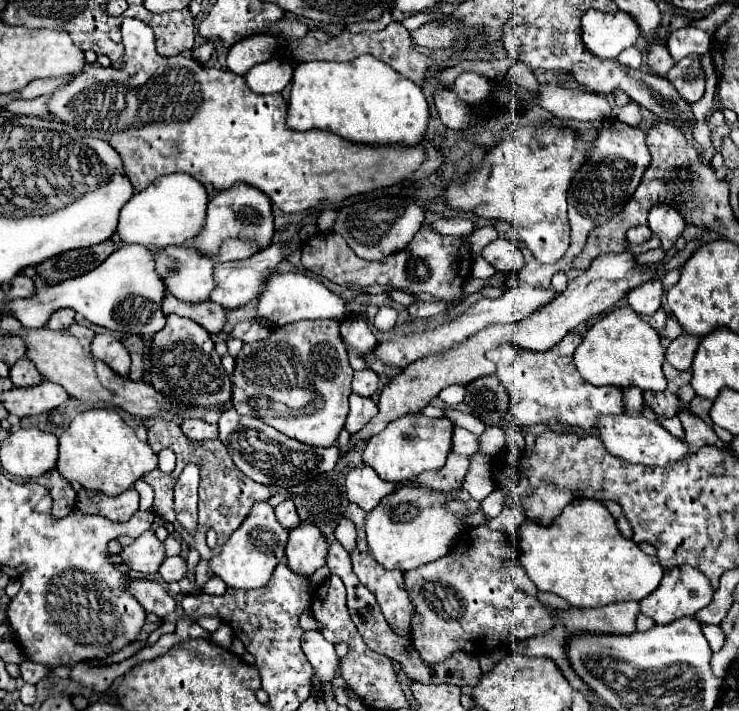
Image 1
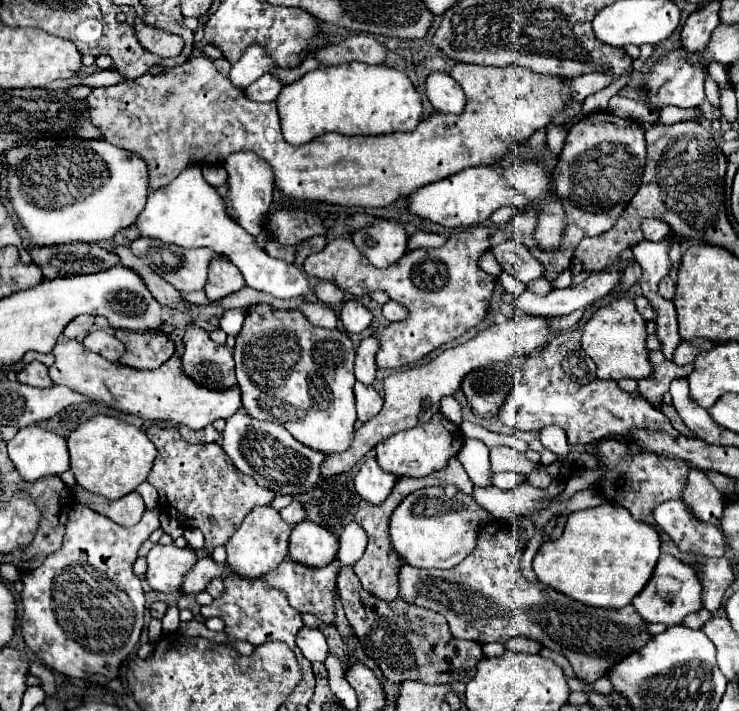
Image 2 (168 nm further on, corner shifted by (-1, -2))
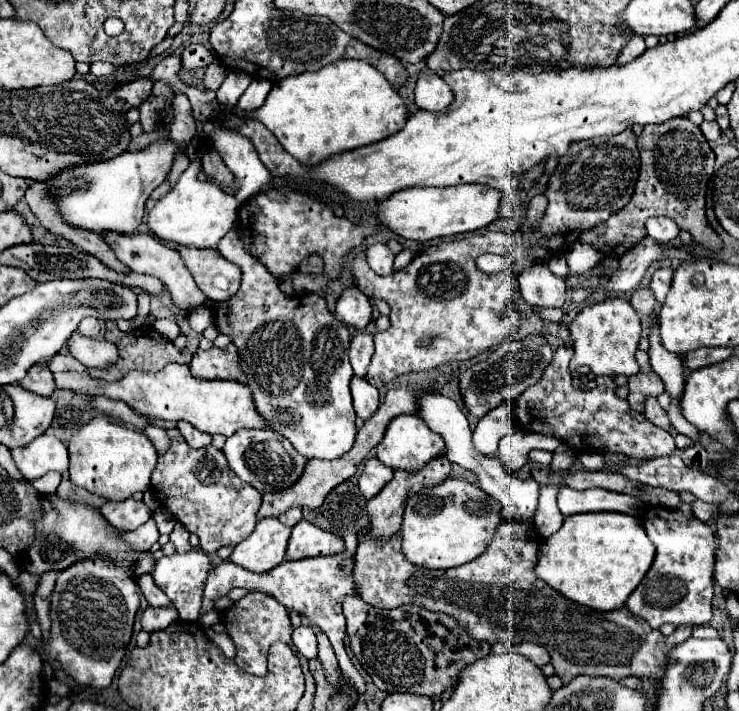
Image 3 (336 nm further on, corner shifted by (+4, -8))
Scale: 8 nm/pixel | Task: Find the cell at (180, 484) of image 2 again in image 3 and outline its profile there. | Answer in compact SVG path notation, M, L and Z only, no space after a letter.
M177 428L167 430L171 446L159 456L159 464L151 476L151 488L155 500L161 508L169 510L175 520L179 520L189 532L197 534L201 540L201 550L211 554L221 546L237 546L245 540L255 524L257 510L261 506L261 494L249 484L243 484L227 468L227 460L221 450L207 446L203 450L193 450L183 440Z

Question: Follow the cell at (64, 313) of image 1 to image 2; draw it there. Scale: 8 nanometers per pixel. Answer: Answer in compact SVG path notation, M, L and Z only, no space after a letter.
M78 316L72 320L72 324L66 326L64 330L64 340L70 340L70 338L78 338L82 336L84 332L90 332L90 328L94 326L94 316Z

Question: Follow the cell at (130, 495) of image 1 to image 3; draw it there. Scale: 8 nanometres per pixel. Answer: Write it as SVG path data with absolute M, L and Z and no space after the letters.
M133 498L123 502L105 502L101 506L101 514L119 532L135 530L151 518L151 510L143 502L137 502Z

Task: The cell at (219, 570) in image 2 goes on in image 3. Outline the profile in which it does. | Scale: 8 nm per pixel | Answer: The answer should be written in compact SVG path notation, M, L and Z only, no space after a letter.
M347 552L337 554L337 556L287 560L287 562L281 562L279 566L275 566L273 570L263 572L263 574L253 574L245 568L239 568L233 562L221 562L211 568L211 572L207 576L207 584L203 588L203 596L209 600L217 600L217 598L223 598L231 588L245 588L245 590L263 592L263 594L273 596L289 612L297 612L297 614L305 616L311 626L315 626L327 634L327 638L337 654L343 678L349 680L349 684L357 690L357 694L365 694L367 684L365 684L363 676L357 672L357 668L353 666L353 662L349 660L345 646L343 646L345 616L341 612L341 602L343 602L343 596L357 594L355 584L353 584L353 564L355 562L351 560L351 556Z

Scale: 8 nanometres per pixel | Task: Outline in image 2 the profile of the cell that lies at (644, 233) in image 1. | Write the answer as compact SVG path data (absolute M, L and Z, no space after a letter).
M658 218L644 220L642 230L644 230L644 238L652 240L652 242L660 242L672 234L672 228L664 220L658 220Z

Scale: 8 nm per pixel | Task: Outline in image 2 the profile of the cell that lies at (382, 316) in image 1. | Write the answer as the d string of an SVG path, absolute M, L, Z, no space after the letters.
M376 336L364 338L356 350L356 380L366 386L370 386L376 376L376 364L374 364L376 350L378 350Z

